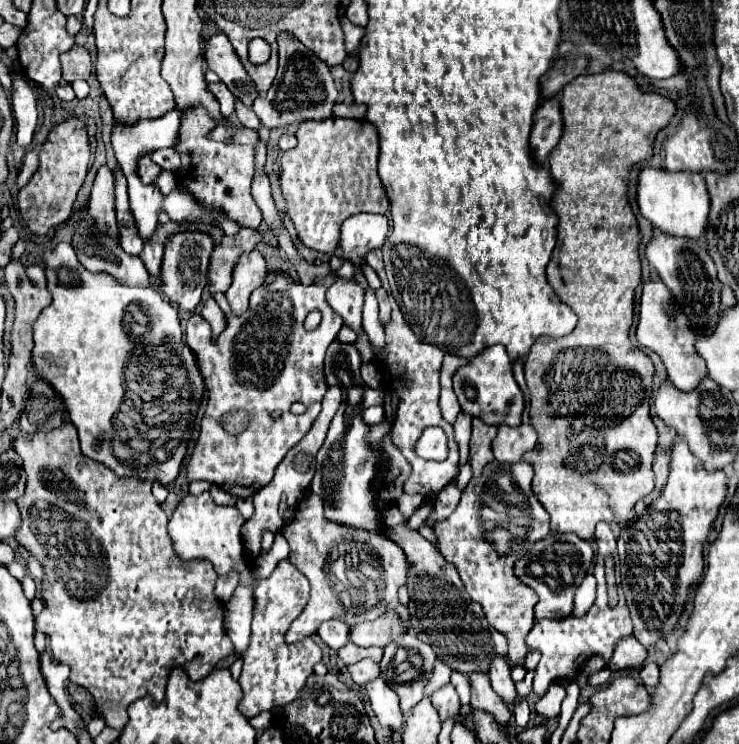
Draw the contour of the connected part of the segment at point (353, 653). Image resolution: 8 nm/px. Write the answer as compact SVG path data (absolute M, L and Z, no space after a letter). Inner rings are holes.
M347 643L337 653L339 653L339 659L345 665L353 665L353 663L365 659L365 657L371 657L375 661L381 661L381 657L383 657L383 649L381 647L357 647L355 643Z

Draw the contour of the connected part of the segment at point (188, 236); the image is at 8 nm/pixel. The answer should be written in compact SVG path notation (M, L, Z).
M185 231L171 235L165 241L165 253L163 253L163 269L161 269L161 291L167 295L167 299L179 309L191 313L199 301L203 287L207 283L207 267L209 257L213 251L213 239L199 231Z

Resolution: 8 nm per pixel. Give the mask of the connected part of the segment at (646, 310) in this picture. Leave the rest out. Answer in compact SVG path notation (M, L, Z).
M651 271L651 281L643 285L641 305L639 305L639 325L637 325L637 341L655 351L669 375L669 381L677 389L695 389L703 377L707 377L705 361L695 351L695 333L687 321L687 315L683 309L679 309L679 303L675 297L671 297L671 291L663 285L663 281L657 277L655 271Z

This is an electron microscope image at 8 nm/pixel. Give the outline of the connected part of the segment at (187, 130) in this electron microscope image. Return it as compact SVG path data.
M193 105L191 109L181 109L181 125L179 139L173 149L181 155L179 175L183 177L183 187L193 195L193 199L209 207L211 211L221 211L227 219L235 221L239 227L259 229L261 211L251 199L251 181L255 173L255 147L253 145L235 145L235 143L215 143L209 139L209 133L215 129L215 121L201 109L201 105Z

